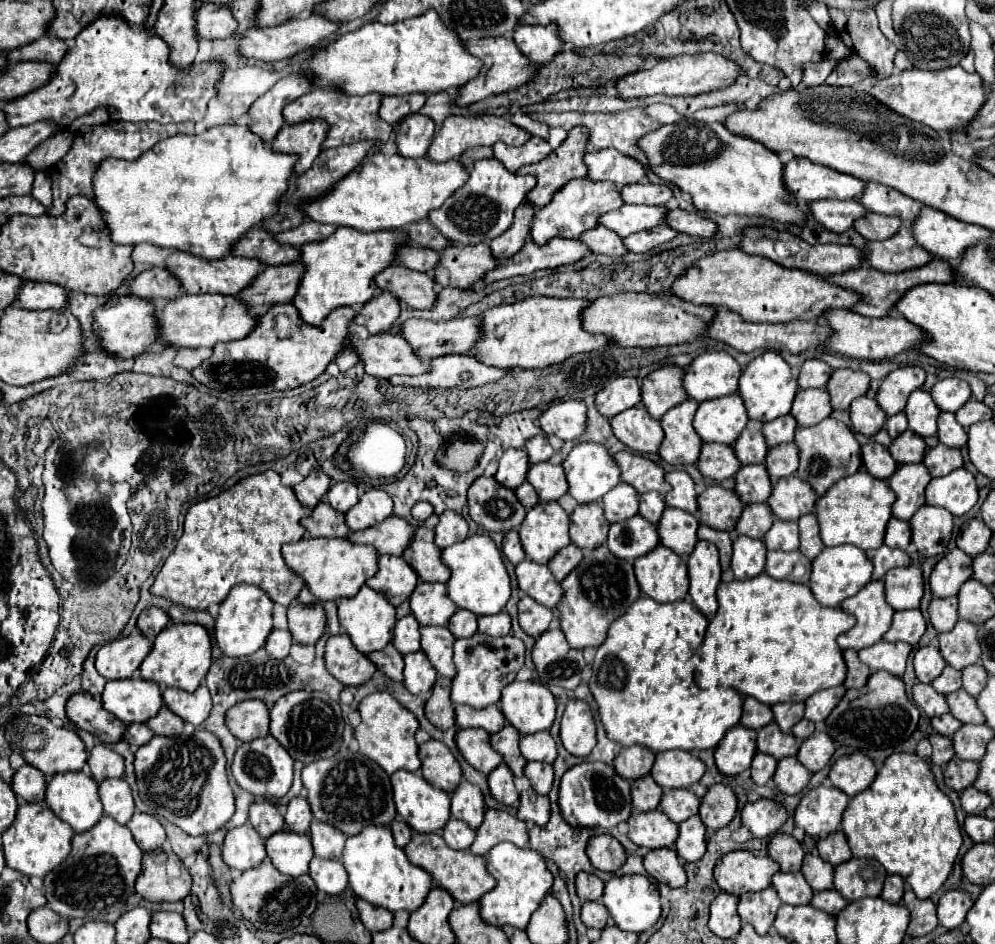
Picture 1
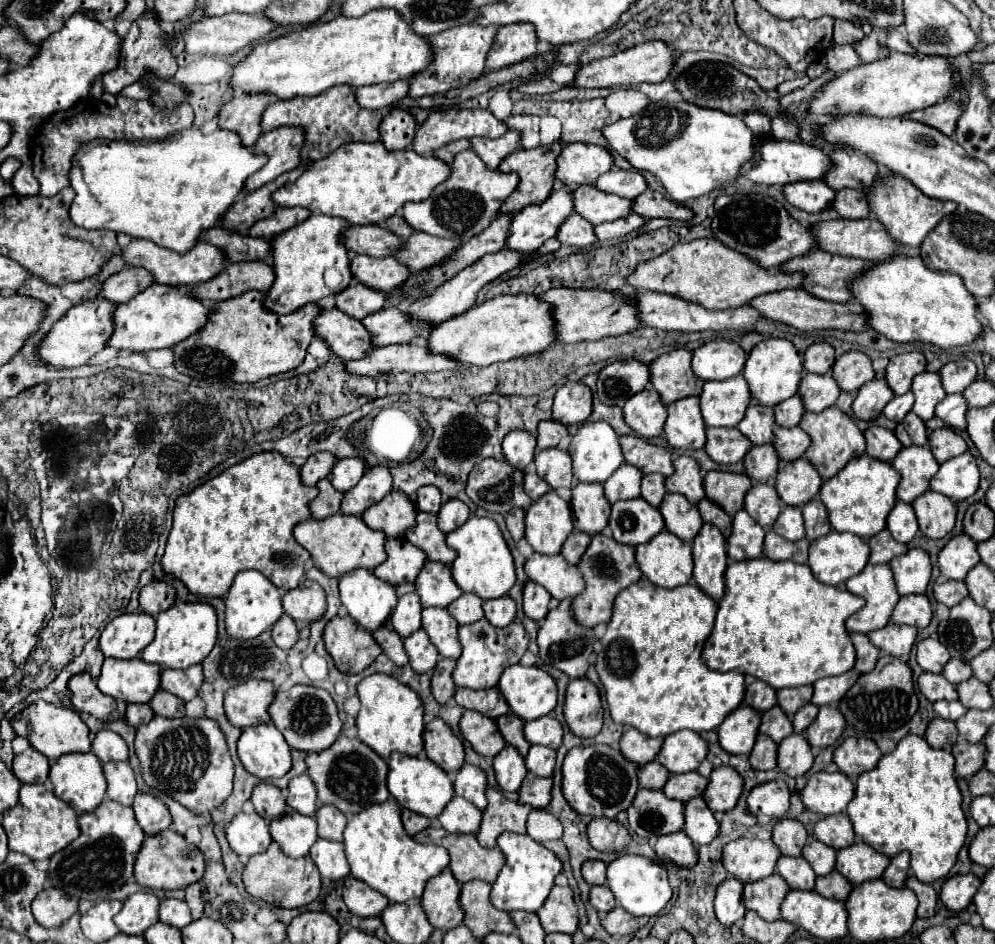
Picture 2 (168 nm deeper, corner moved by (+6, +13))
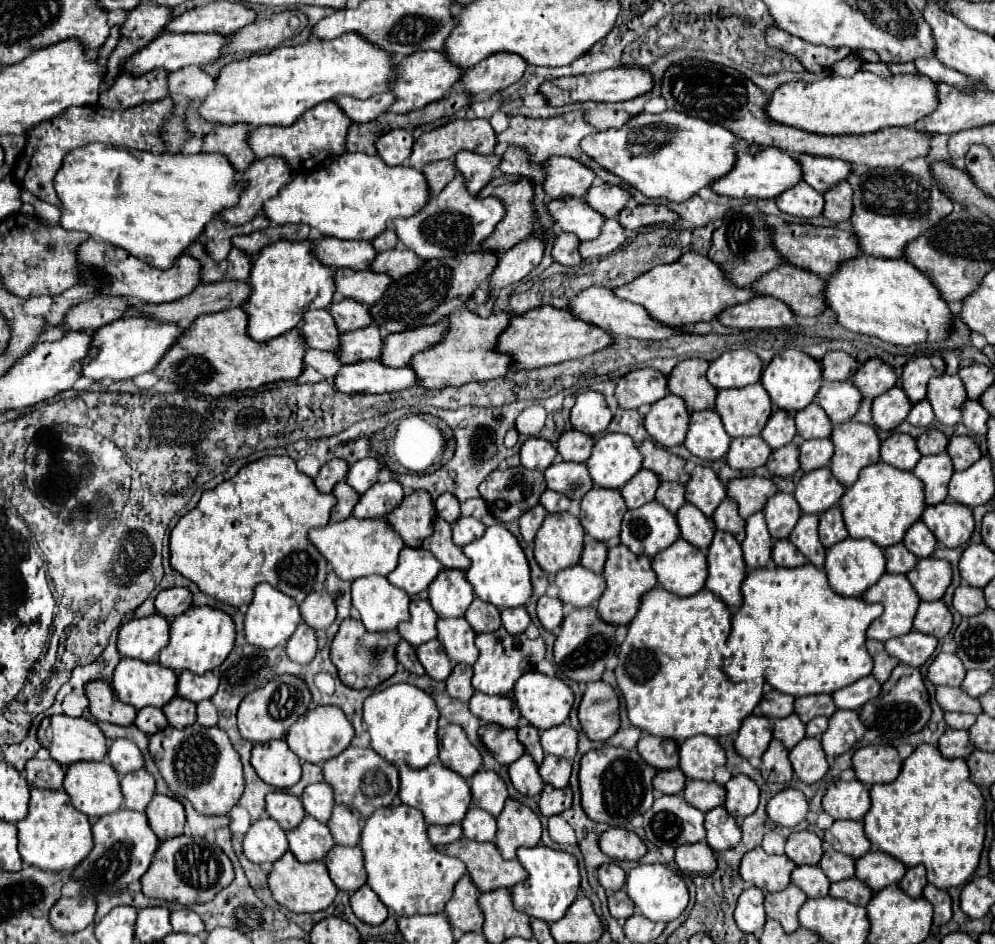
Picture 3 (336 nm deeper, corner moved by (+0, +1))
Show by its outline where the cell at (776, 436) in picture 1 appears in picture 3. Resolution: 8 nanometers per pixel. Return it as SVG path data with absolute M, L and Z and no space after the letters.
M809 404L801 412L797 412L795 426L797 426L797 434L803 440L829 438L829 432L831 432L831 420L827 418L825 410L819 404Z

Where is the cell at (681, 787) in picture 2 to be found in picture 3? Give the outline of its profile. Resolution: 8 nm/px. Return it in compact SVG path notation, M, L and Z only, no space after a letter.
M687 780L683 790L685 802L701 812L709 812L715 806L725 802L725 788L717 782L701 782L701 780Z

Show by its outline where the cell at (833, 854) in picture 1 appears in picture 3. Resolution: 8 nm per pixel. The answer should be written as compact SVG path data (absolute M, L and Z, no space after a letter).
M837 820L825 832L823 842L837 852L843 852L851 858L861 858L871 850L871 844L863 832L863 824L855 820Z

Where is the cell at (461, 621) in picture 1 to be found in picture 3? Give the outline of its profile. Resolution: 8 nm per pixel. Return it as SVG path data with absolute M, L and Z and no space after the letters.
M473 600L469 610L465 612L465 620L471 624L471 628L481 634L481 632L493 632L501 626L501 616L499 610L483 600Z

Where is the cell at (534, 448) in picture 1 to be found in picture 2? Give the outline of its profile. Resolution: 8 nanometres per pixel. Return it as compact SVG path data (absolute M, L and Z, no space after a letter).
M543 420L539 424L539 432L537 432L537 450L545 450L545 448L555 448L563 436L567 436L567 426L559 424L557 420Z

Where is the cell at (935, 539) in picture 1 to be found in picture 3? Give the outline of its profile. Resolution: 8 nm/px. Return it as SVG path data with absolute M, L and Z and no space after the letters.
M945 500L937 506L927 506L921 520L945 548L963 546L975 530L971 510L951 500Z

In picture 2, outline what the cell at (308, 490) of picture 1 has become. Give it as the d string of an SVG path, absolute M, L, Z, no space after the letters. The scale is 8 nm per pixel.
M317 452L307 458L307 462L301 466L301 480L307 486L315 486L321 478L327 478L333 470L335 458L329 452Z

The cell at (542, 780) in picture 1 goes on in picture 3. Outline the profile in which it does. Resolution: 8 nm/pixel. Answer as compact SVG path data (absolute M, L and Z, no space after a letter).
M545 756L543 764L539 766L539 774L543 782L551 784L553 788L565 788L571 776L571 764L559 756Z

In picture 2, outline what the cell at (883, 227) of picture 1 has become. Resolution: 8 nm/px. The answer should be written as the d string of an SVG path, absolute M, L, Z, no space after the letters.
M851 188L835 190L835 200L831 206L839 212L841 218L867 218L869 216L867 198L859 190L851 190Z

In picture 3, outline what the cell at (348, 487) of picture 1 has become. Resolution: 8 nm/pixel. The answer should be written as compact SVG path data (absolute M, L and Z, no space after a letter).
M365 458L361 462L355 462L353 466L349 466L347 478L345 482L357 492L357 494L365 494L375 482L377 482L377 470L379 470L379 462L375 458Z

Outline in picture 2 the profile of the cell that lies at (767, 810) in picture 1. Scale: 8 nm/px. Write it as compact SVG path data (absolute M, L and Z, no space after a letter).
M777 778L755 786L747 798L747 806L749 806L749 812L755 816L763 814L771 818L781 818L789 810L789 798L791 798L791 792L785 780Z

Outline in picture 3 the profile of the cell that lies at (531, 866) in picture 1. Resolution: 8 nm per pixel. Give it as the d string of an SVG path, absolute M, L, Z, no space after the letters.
M533 846L533 848L519 848L517 860L529 872L529 876L527 876L527 880L523 880L511 888L511 898L513 898L515 910L527 914L529 918L545 920L547 924L557 922L565 914L565 910L571 906L571 902L575 900L577 890L579 890L581 876L579 876L575 856L571 856L567 852L545 848L545 846Z

